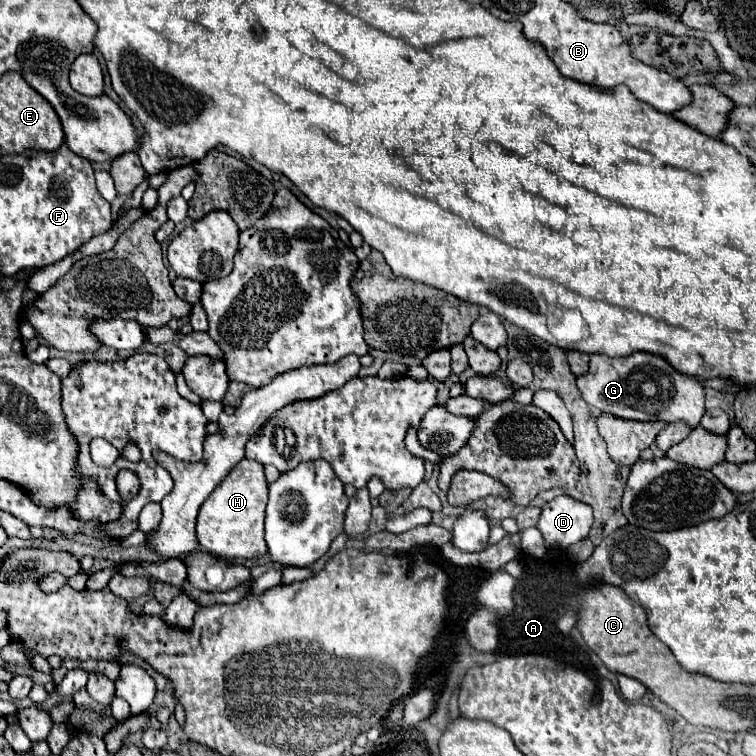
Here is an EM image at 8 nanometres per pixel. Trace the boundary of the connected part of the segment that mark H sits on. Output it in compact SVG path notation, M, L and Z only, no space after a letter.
M241 460L229 476L203 502L197 516L197 538L201 550L217 558L259 558L267 552L263 540L263 518L267 506L267 482L259 462Z

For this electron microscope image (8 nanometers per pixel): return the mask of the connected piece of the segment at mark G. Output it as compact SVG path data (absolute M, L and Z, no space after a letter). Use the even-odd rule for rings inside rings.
M635 352L623 358L609 358L603 354L589 354L589 370L577 376L579 394L593 408L627 420L639 422L675 422L685 420L691 428L699 426L705 412L705 388L695 376L677 372L667 360L649 352ZM659 370L659 372L641 372Z

